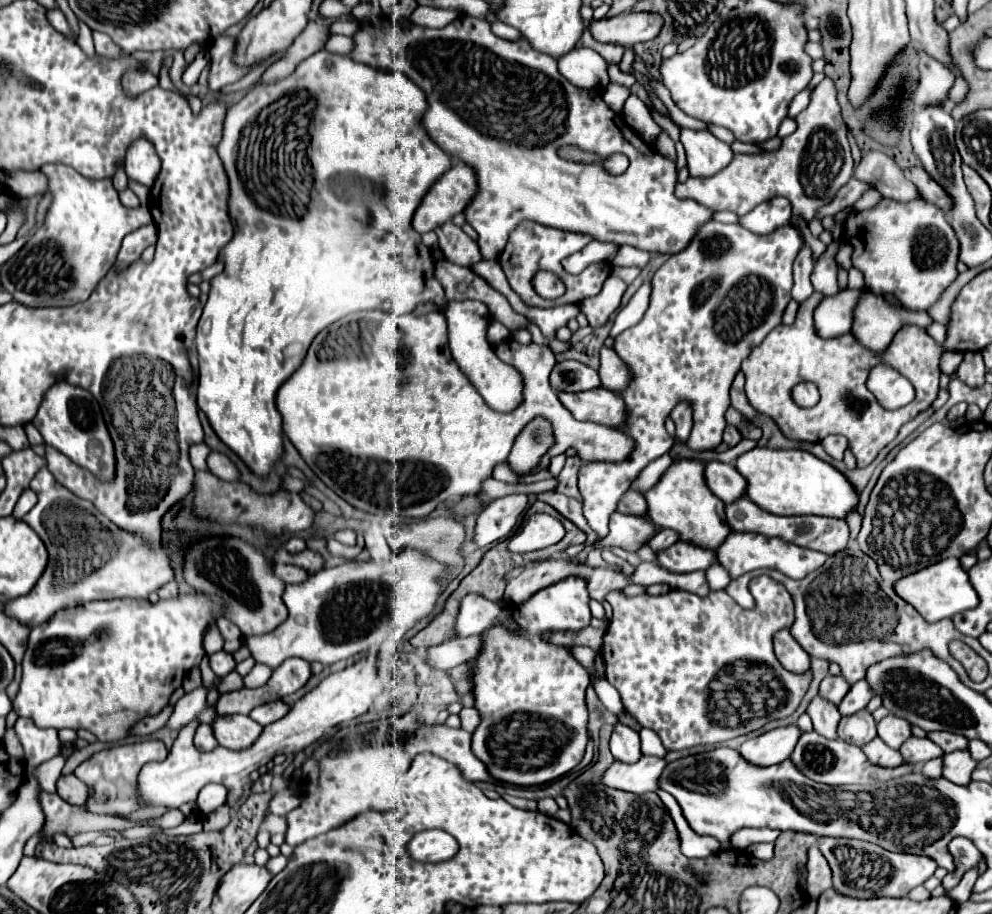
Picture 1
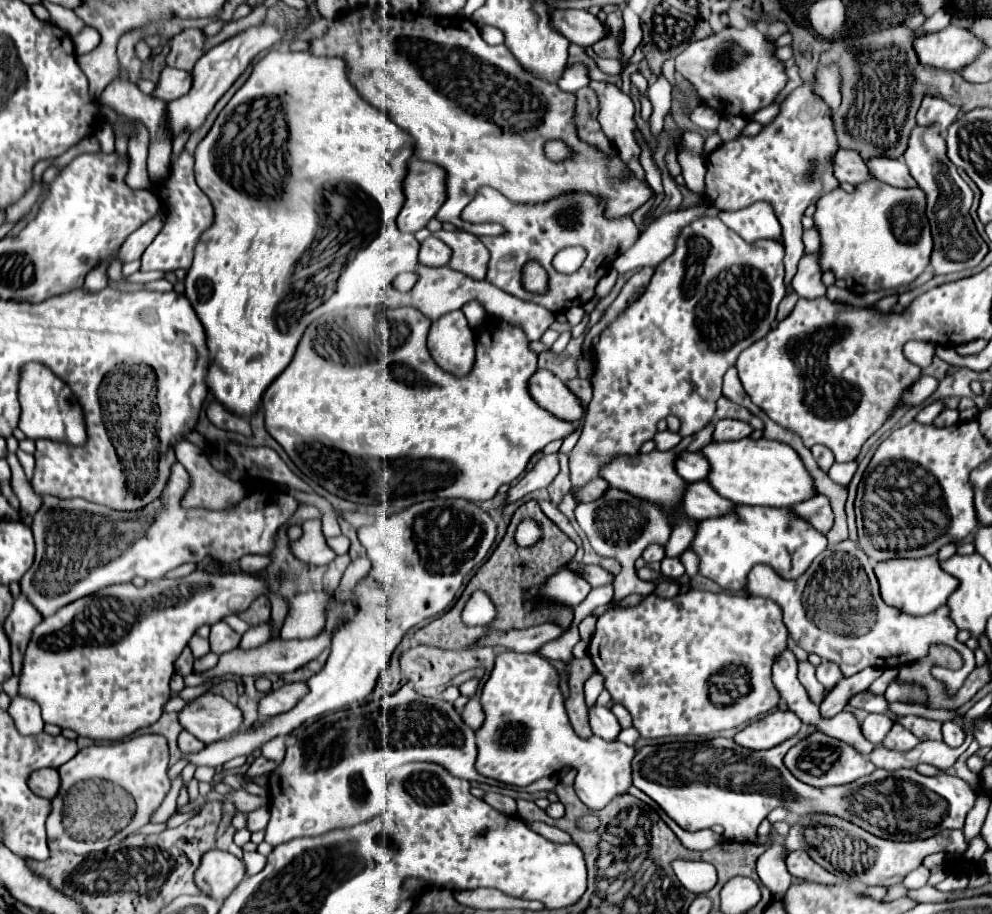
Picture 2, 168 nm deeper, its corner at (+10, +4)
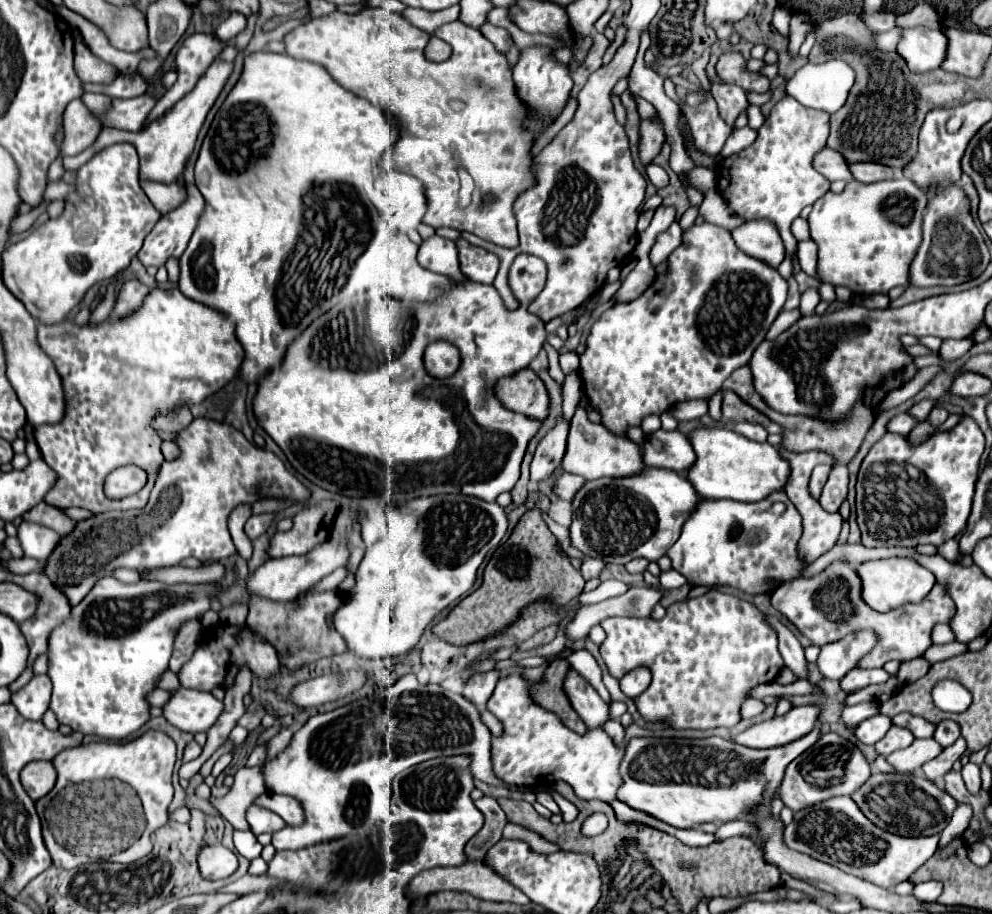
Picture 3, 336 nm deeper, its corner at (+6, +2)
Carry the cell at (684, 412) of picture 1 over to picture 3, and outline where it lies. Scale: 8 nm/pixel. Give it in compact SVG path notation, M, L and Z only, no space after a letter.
M685 400L671 408L671 414L677 420L695 420L703 414L707 414L707 400Z

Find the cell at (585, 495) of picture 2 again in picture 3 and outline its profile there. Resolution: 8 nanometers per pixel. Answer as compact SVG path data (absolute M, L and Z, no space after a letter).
M561 472L557 476L557 482L553 486L553 492L563 498L563 500L573 500L573 492L577 492L577 488L581 488L581 484L585 482L585 478L581 476L573 476L573 474L567 474L567 472Z

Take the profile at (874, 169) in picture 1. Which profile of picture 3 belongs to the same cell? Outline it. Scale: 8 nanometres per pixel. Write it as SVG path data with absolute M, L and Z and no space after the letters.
M821 148L815 156L813 156L813 168L823 174L829 182L833 180L849 180L849 168L845 164L845 160L841 160L841 154L831 150L831 148Z

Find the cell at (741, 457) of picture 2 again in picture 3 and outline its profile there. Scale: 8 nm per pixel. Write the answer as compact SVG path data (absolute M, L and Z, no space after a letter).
M695 428L689 434L695 450L695 464L685 472L697 494L707 500L729 498L737 502L757 502L769 496L769 492L783 490L789 476L789 464L779 456L779 450L771 444L753 442L733 430L725 428Z

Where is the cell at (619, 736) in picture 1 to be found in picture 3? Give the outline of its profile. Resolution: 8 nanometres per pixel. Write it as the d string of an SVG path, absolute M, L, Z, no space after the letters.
M569 668L563 680L563 690L587 728L599 728L609 718L609 706L601 700L597 690L573 668Z

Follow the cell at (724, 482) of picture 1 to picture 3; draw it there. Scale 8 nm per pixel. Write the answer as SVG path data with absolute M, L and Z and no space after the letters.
M663 428L645 434L645 440L641 444L641 454L645 466L671 468L675 472L687 472L689 464L693 464L695 460L695 452L691 448L689 438L679 430L667 432Z

